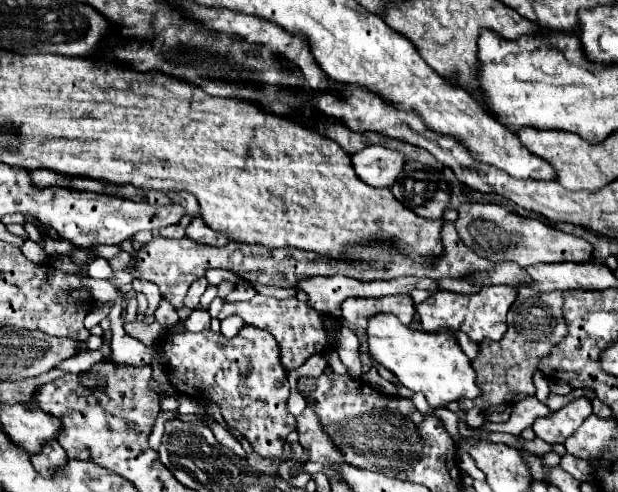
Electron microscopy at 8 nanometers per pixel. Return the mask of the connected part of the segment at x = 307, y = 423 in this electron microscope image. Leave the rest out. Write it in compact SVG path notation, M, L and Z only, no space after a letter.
M307 404L305 412L301 416L297 416L297 434L301 440L301 446L305 446L309 450L309 462L303 466L305 472L315 474L315 472L323 472L323 466L327 466L327 462L343 462L343 454L339 454L335 450L335 446L331 446L331 438L327 438L327 434L323 434L319 420L315 418L315 412L311 410L311 404Z

